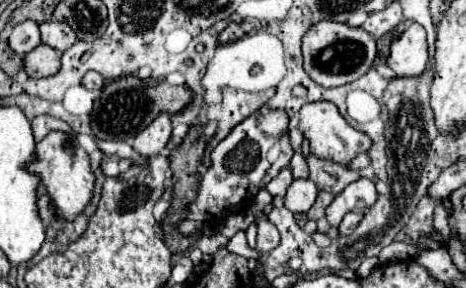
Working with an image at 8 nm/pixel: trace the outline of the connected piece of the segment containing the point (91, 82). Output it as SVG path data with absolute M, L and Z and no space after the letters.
M89 71L85 77L83 77L83 85L89 89L89 91L101 91L105 81L103 77L97 73L97 71Z

